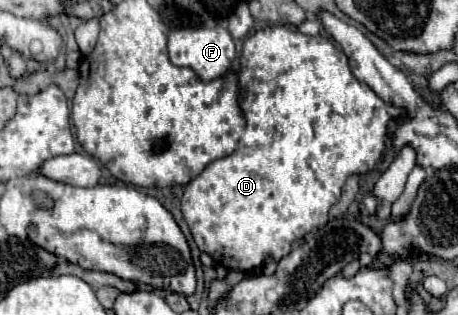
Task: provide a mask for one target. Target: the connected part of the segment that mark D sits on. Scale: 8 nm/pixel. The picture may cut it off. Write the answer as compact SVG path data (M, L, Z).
M267 26L251 34L241 52L241 70L239 70L239 108L245 118L245 136L237 142L237 148L231 156L225 156L221 160L211 162L197 178L193 178L183 192L181 198L181 212L191 228L191 234L195 238L195 244L199 246L201 252L207 252L213 256L213 260L229 270L239 270L239 272L253 272L259 270L265 262L265 258L281 260L291 252L291 244L305 234L309 234L313 228L327 224L327 214L329 208L339 200L343 184L347 176L351 174L367 174L375 168L375 164L381 160L383 150L385 150L385 140L387 140L387 126L391 120L399 118L403 114L403 108L385 104L373 90L369 90L365 84L355 80L351 74L351 68L347 64L345 52L327 40L325 36L305 36L301 32L295 32L293 28L287 26Z

